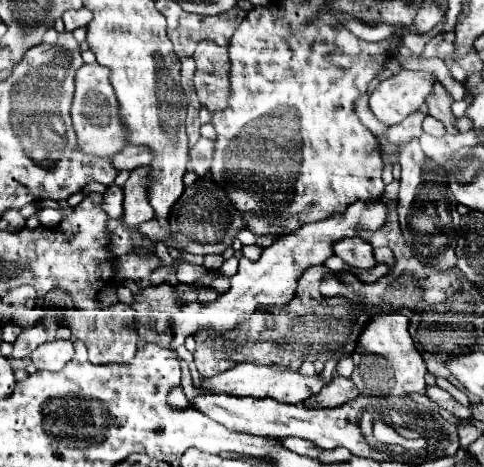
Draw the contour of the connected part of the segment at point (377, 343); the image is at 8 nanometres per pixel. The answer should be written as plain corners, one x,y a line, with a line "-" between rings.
356,303
358,311
370,313
362,333
358,335
356,349
352,353
354,359
354,373
352,381
360,389
362,395
398,395
404,397
408,393
424,393
424,375
426,363
422,355
416,351
416,345
408,333
408,317
396,311
376,311
366,303

